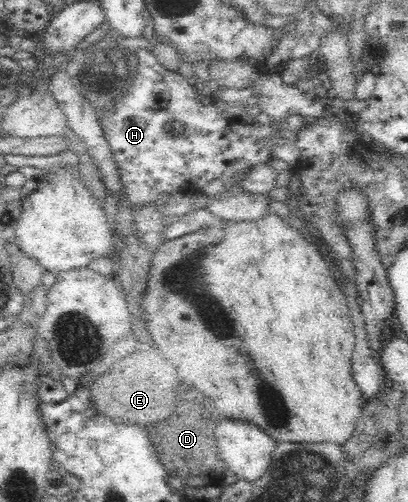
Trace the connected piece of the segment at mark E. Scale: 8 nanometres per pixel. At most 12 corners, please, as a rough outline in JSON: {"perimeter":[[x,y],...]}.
{"perimeter":[[135,351],[91,383],[97,412],[125,424],[173,413],[179,373]]}

